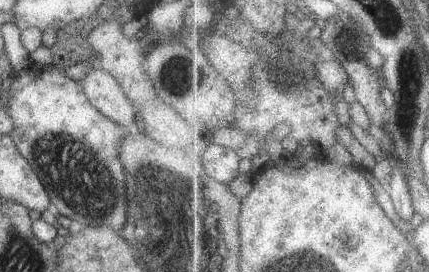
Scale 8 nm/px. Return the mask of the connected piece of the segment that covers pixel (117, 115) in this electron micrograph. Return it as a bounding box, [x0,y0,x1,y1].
[79,67,135,129]

